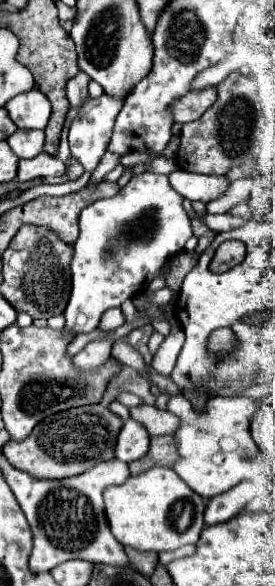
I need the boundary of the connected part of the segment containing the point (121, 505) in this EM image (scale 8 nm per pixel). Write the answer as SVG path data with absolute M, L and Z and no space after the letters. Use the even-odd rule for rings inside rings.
M155 466L143 474L131 476L125 484L109 486L103 492L105 514L109 528L119 544L131 546L139 552L167 552L177 550L185 544L197 544L203 522L205 504L199 494L195 494L173 468Z

